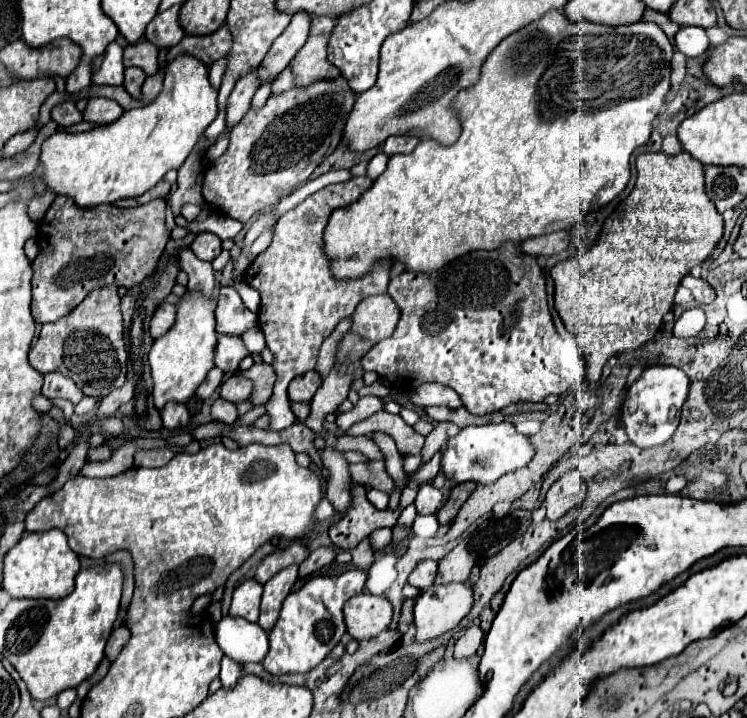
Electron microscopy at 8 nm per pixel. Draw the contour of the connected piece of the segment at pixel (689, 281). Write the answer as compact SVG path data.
M686 275L686 277L682 279L682 287L690 289L692 295L694 295L694 299L696 299L698 303L702 303L702 305L712 303L714 297L716 297L714 289L712 289L704 279L696 279L696 277L692 277L692 275Z

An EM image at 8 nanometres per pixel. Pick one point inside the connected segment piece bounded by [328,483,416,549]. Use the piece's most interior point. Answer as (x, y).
(361, 519)

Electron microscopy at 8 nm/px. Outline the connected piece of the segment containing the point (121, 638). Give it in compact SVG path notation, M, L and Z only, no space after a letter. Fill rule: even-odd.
M118 627L118 629L112 631L112 635L110 635L108 643L106 643L106 649L104 649L104 655L106 655L108 661L116 659L116 655L120 653L120 649L128 641L128 637L130 637L130 631L126 627Z

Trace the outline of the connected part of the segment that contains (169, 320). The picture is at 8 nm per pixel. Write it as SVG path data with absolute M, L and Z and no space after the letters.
M160 303L160 307L154 311L152 315L152 323L150 323L150 335L152 339L162 337L174 323L176 317L176 307L170 303Z

